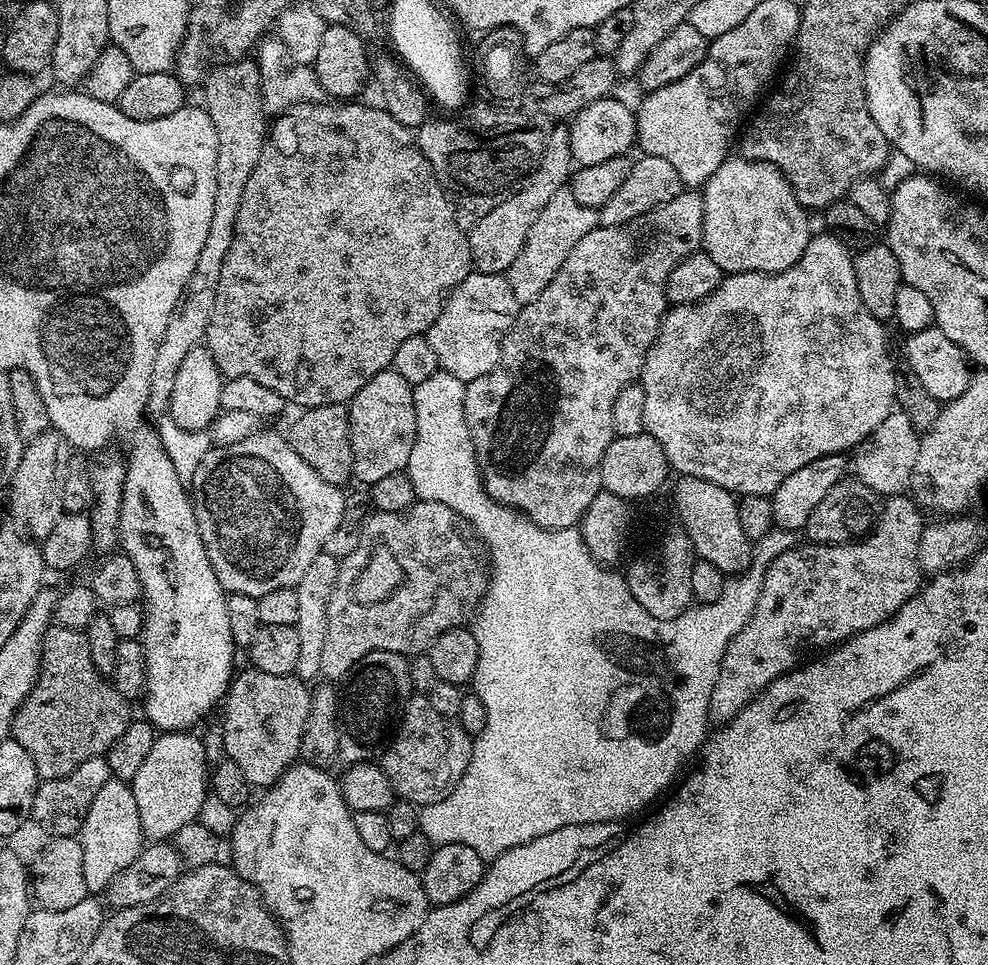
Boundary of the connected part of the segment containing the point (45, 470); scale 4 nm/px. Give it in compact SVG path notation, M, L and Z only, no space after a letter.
M49 430L25 443L22 462L18 462L18 470L6 495L19 531L33 541L44 541L50 530L54 530L54 522L65 513L62 498L69 459L70 445L61 432Z

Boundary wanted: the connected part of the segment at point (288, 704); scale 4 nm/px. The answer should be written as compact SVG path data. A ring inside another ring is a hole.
M249 667L235 677L228 686L228 695L223 701L224 725L224 754L246 774L246 782L253 789L267 790L278 782L278 778L287 768L297 763L300 755L300 739L306 726L306 714L310 714L310 698L312 693L305 681L297 680L295 675L266 674L257 668Z

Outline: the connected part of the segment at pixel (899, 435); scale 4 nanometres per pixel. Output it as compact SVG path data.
M902 411L890 414L863 442L856 445L850 464L856 467L855 479L862 481L881 498L905 495L912 487L914 462L918 462L921 433Z

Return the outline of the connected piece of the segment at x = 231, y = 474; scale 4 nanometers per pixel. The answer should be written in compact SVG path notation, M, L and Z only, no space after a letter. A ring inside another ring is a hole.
M257 430L250 438L242 442L234 442L234 446L213 447L212 451L202 458L198 470L190 478L190 495L192 497L192 507L196 509L196 521L198 530L202 534L202 542L206 546L206 554L210 558L210 566L214 566L214 574L218 574L218 582L224 588L225 593L244 594L259 597L262 594L270 594L270 590L282 590L283 588L295 588L296 584L306 574L310 562L318 558L318 554L324 551L326 538L330 538L331 532L337 528L338 522L342 522L342 510L346 499L345 493L337 485L323 480L322 477L289 446L287 439L276 432L263 432Z

